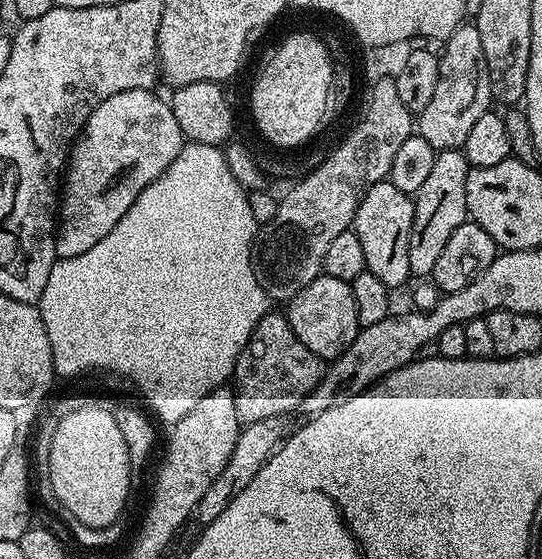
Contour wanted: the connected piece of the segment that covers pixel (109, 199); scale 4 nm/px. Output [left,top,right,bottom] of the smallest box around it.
[54,89,184,259]

